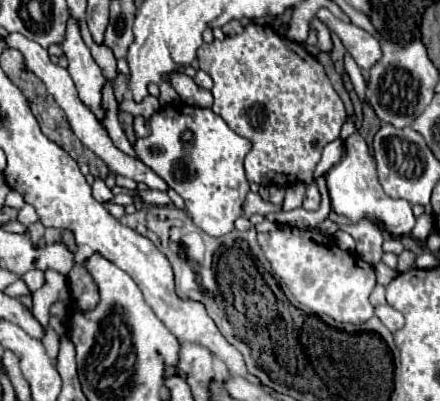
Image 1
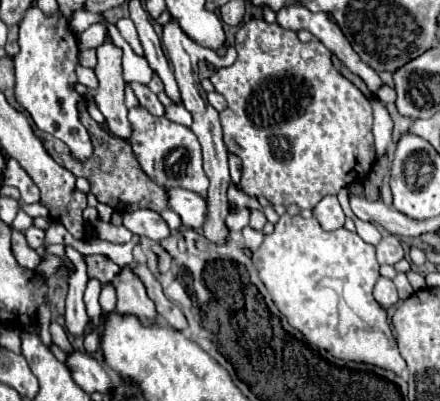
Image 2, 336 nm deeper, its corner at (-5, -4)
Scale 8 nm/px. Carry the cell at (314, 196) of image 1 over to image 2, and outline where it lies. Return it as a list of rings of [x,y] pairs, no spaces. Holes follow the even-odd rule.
[[[335,196],[321,198],[321,202],[313,208],[313,216],[319,220],[323,230],[337,230],[345,222],[345,214]]]

